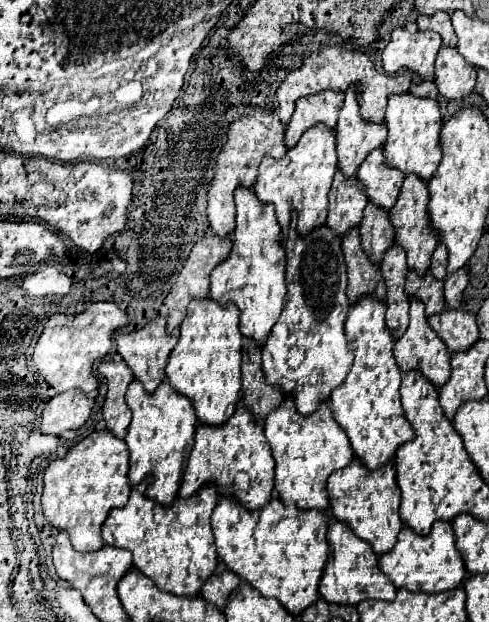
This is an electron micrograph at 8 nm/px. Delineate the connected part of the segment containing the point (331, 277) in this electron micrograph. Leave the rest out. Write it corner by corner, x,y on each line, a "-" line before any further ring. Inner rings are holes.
321,226
309,236
299,236
289,228
285,242
287,252
287,302
273,326
273,332
263,352
263,372
271,386
293,398
297,412
311,416
317,406
329,400
333,388
345,382
353,364
351,348
345,336
345,316
349,312
349,300
345,296
347,272
341,252
341,240

